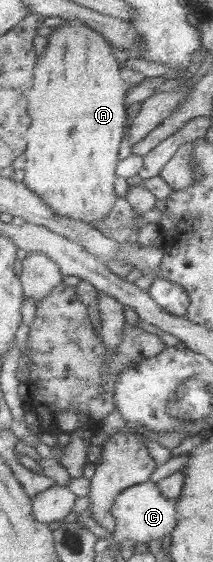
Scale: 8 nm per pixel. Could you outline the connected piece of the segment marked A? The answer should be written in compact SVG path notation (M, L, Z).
M82 19L65 20L58 28L54 29L54 33L48 38L48 45L45 51L39 55L39 62L37 62L35 81L35 91L37 95L33 97L33 119L39 119L33 123L33 127L30 131L30 144L26 151L26 168L25 168L25 183L28 187L37 193L43 201L47 202L47 205L51 205L55 209L55 213L67 217L67 219L77 219L81 223L87 223L87 225L94 226L95 223L101 223L105 219L109 219L109 215L112 214L113 209L117 207L117 201L121 199L117 196L117 189L115 189L115 183L119 179L118 167L120 166L119 151L121 151L121 143L125 138L125 125L127 125L127 108L129 105L125 103L127 101L128 91L130 91L135 85L131 82L125 82L123 75L121 75L121 65L119 65L119 59L117 55L113 53L113 45L104 36L101 35L99 30L92 28L89 24L86 24Z

